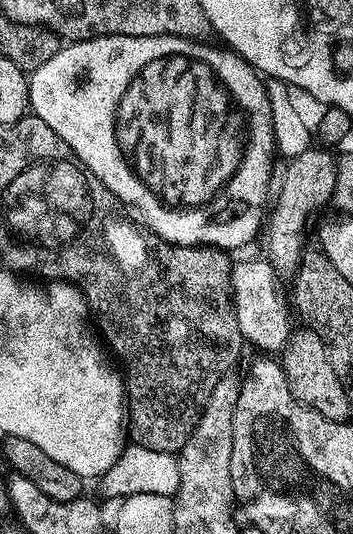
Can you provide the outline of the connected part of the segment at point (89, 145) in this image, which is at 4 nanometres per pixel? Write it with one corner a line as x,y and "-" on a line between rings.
164,33
158,37
140,35
114,35
111,37
90,37
87,41
74,40
73,45
66,44
43,67
32,70
29,79
29,107
32,116
43,119
67,147
73,149
73,156
78,157
91,172
105,184
118,202
134,205
141,212
148,228
158,238
177,245
204,245
215,249
234,251
249,245
253,236
263,229
261,215
266,214
265,199
268,196
269,166
274,148
272,133
271,105
265,90
265,82
253,66
248,65
232,51
217,51
207,43
198,43
185,37
174,37

